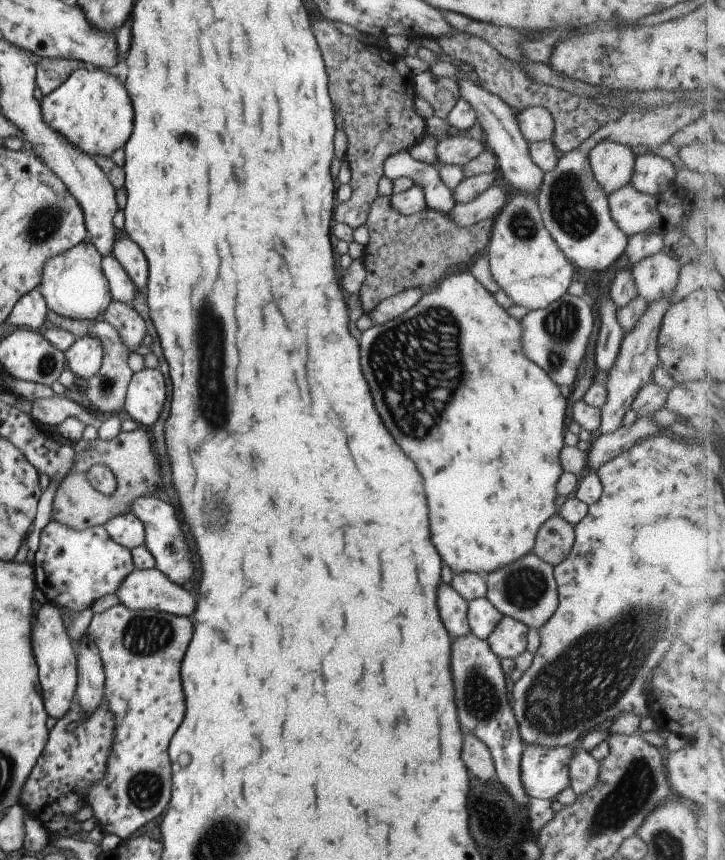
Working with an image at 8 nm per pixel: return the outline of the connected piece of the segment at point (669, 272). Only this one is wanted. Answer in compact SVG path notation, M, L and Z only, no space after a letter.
M667 249L655 252L655 254L639 260L637 264L633 264L631 267L636 294L639 294L641 298L645 298L647 304L669 296L669 292L672 292L676 287L680 265L680 258L671 254Z

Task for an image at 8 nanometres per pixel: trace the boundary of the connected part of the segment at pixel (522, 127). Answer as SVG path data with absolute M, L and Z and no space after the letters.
M527 107L515 114L519 134L527 142L551 140L554 134L554 120L549 111L543 107Z

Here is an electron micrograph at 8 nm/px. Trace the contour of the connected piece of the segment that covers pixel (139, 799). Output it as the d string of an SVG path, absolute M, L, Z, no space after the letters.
M119 604L103 612L93 613L85 634L91 638L99 652L104 674L103 698L115 722L115 738L107 756L105 774L99 778L99 782L93 782L87 788L88 814L95 817L104 835L115 835L124 841L143 824L161 816L169 804L167 744L183 716L179 664L191 636L191 622L182 616L147 609L129 610Z

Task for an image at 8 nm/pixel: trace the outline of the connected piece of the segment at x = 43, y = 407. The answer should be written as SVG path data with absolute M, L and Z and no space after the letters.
M53 394L51 398L30 401L32 417L44 425L58 425L65 418L76 418L84 427L88 424L97 426L101 422L101 418L96 413L81 406L77 400L68 394Z

